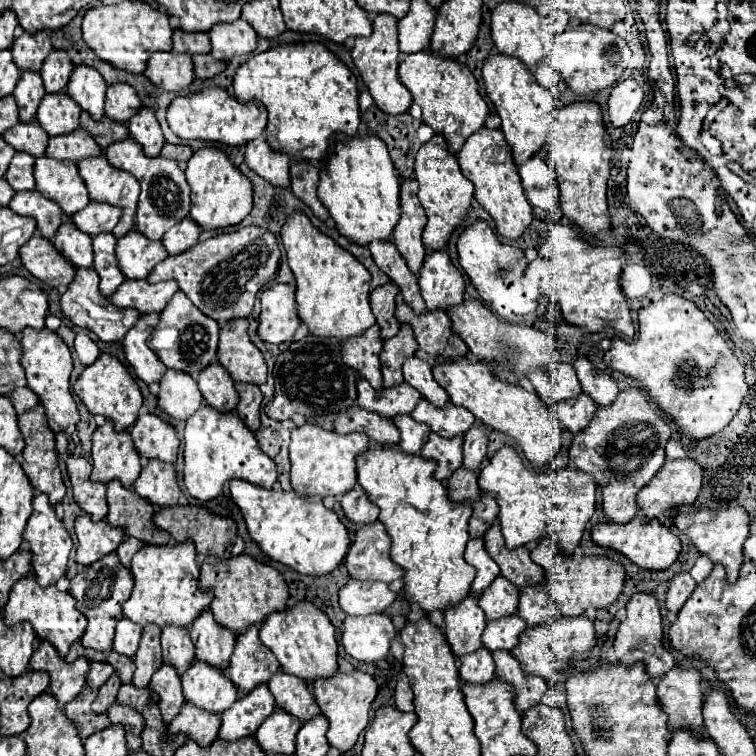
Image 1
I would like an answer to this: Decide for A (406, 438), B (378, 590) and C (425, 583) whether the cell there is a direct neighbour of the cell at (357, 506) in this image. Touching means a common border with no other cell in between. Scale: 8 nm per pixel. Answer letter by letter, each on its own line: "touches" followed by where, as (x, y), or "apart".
A: apart
B: apart
C: touches (369, 499)

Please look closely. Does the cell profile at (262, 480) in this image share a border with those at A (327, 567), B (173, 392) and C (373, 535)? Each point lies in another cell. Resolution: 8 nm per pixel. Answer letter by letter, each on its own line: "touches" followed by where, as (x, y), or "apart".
A: touches (252, 483)
B: touches (194, 412)
C: apart

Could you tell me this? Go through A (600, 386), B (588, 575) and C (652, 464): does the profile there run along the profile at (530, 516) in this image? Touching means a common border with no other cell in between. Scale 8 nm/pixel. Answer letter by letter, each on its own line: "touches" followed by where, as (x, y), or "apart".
A: apart
B: touches (555, 544)
C: touches (589, 474)

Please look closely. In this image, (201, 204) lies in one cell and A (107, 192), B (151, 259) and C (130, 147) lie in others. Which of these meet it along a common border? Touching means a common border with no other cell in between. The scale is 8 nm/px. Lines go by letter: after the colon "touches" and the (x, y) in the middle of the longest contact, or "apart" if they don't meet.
A: apart
B: apart
C: touches (189, 192)

